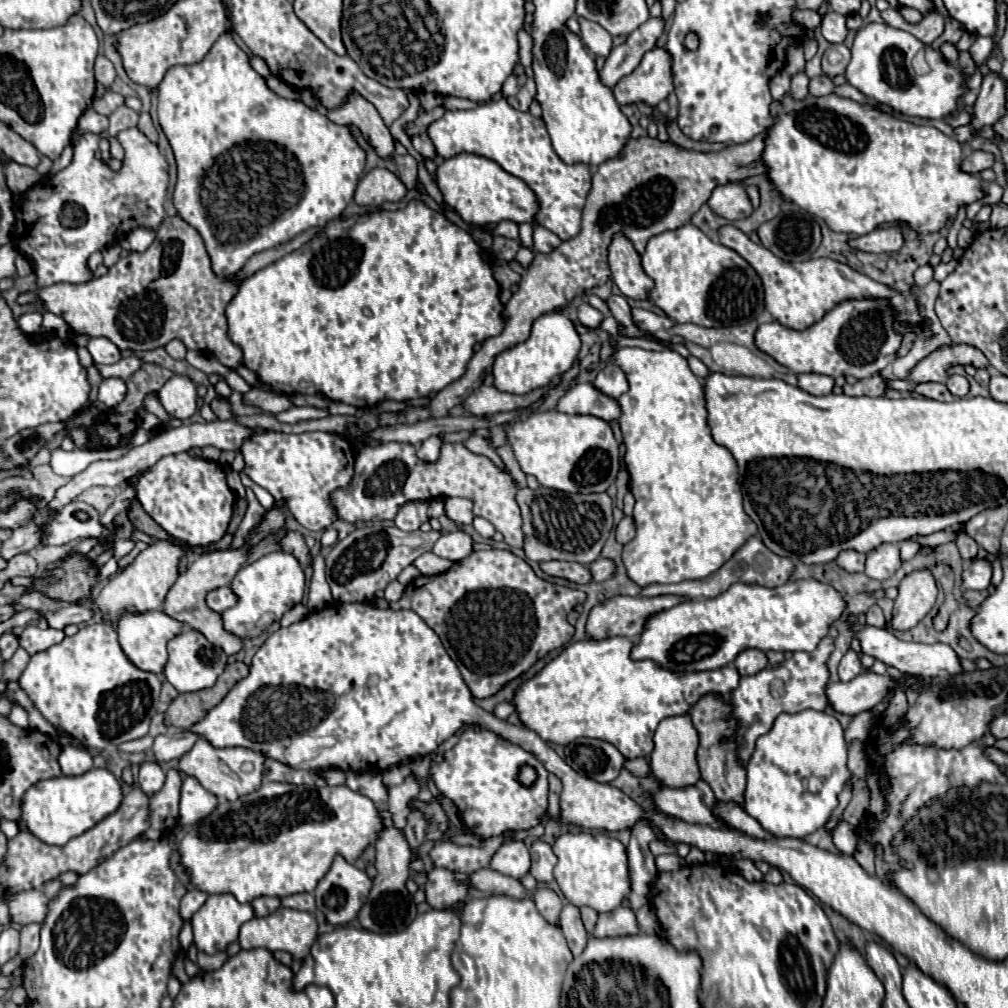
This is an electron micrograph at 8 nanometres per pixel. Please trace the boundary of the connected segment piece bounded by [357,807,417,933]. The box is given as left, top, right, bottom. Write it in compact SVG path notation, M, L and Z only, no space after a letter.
M387 807L379 809L383 827L377 835L375 847L377 847L377 859L375 859L375 867L377 867L377 877L373 879L373 889L369 893L367 903L361 907L359 911L359 923L363 925L363 929L369 931L377 931L377 933L395 933L405 929L415 917L417 917L417 905L413 901L413 897L409 895L405 883L411 877L411 847L405 839L405 833L395 827L393 823L393 815Z

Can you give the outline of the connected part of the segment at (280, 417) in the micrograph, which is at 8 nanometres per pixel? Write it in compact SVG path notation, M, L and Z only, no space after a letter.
M291 407L287 411L281 411L277 413L277 421L281 423L299 423L299 421L305 421L305 419L315 419L315 417L327 417L329 413L325 409L315 409L315 407Z

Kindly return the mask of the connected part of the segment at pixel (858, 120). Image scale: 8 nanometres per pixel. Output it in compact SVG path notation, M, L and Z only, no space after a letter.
M787 95L781 103L771 103L771 115L773 125L763 151L765 165L769 167L767 177L785 201L809 211L837 233L867 235L885 223L907 223L919 233L931 233L941 229L947 217L953 217L961 205L983 197L981 179L965 175L959 169L963 157L961 145L935 127L899 121L839 95L809 95L803 101Z

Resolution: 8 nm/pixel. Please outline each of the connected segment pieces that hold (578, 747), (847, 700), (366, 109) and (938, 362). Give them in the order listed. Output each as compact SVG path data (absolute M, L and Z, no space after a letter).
M577 739L565 747L565 761L577 773L599 781L613 781L623 769L623 755L617 747L599 739Z
M861 673L849 683L829 683L825 695L835 711L857 715L861 711L873 709L891 687L895 687L895 681L887 675Z
M351 95L341 109L329 111L327 117L337 125L349 125L349 123L357 125L367 143L373 145L375 153L381 159L391 161L395 157L395 139L391 137L387 125L383 123L375 107L369 101L361 99L359 95Z
M951 343L941 345L925 359L921 359L909 373L907 381L911 383L945 383L947 371L955 365L973 365L973 367L987 367L985 355L965 343Z

